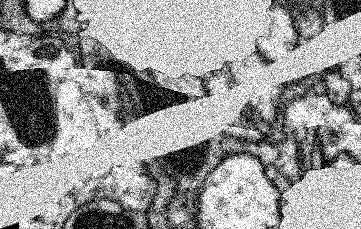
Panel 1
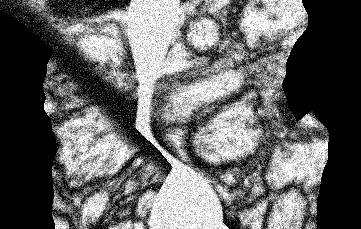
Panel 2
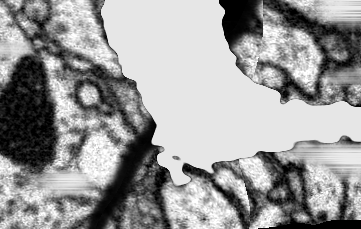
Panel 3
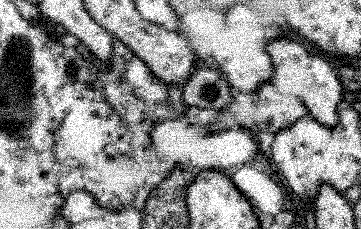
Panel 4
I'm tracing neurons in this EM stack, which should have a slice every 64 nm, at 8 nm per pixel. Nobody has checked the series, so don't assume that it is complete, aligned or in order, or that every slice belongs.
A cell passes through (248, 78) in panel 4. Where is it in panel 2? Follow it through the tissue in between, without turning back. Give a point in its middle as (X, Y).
(312, 163)

